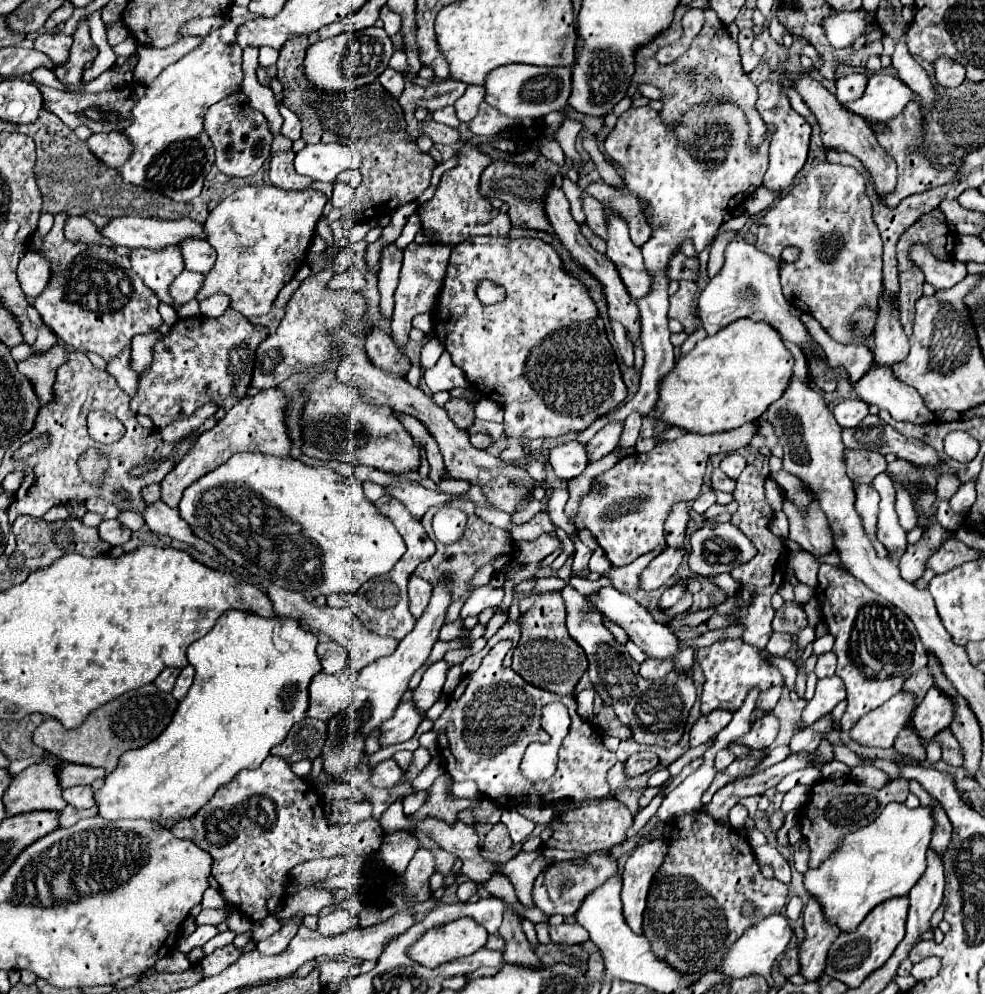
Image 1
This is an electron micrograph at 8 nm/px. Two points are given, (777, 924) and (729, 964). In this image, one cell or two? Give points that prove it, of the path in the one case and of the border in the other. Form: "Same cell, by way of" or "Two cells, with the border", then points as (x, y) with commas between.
Same cell, by way of (755, 944)

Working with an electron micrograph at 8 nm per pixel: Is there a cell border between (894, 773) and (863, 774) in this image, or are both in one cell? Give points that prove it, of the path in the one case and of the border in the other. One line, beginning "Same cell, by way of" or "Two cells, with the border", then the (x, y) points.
Two cells, with the border (872, 765), (875, 768), (878, 768), (878, 770), (882, 770), (882, 772), (885, 772), (889, 776), (890, 781)

